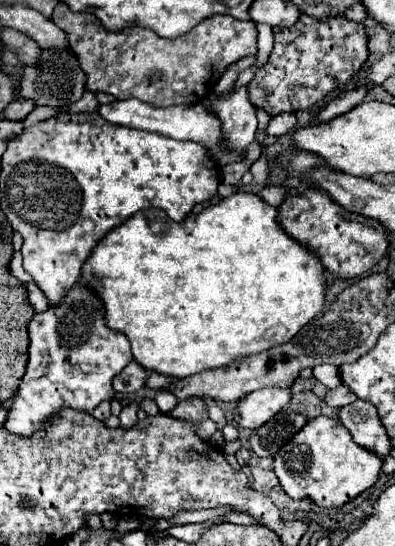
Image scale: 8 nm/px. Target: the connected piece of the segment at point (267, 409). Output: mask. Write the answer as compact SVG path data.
M265 387L239 401L233 419L247 429L259 429L291 401L291 387Z

